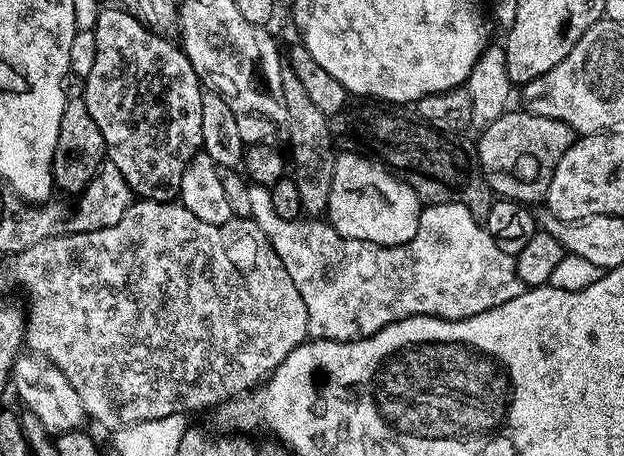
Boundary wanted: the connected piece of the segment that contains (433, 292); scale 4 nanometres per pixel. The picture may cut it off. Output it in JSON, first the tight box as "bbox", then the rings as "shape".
{"bbox":[255,203,526,343],"shape":[[[458,203],[421,208],[418,231],[405,245],[375,245],[350,239],[324,219],[291,221],[282,219],[277,213],[264,213],[264,217],[255,223],[270,239],[278,259],[282,259],[282,267],[286,267],[290,279],[294,279],[302,303],[306,303],[308,337],[312,339],[341,343],[357,341],[407,317],[466,319],[522,295],[526,288],[516,274],[515,256],[502,251],[487,228],[470,215],[466,206]]]}

